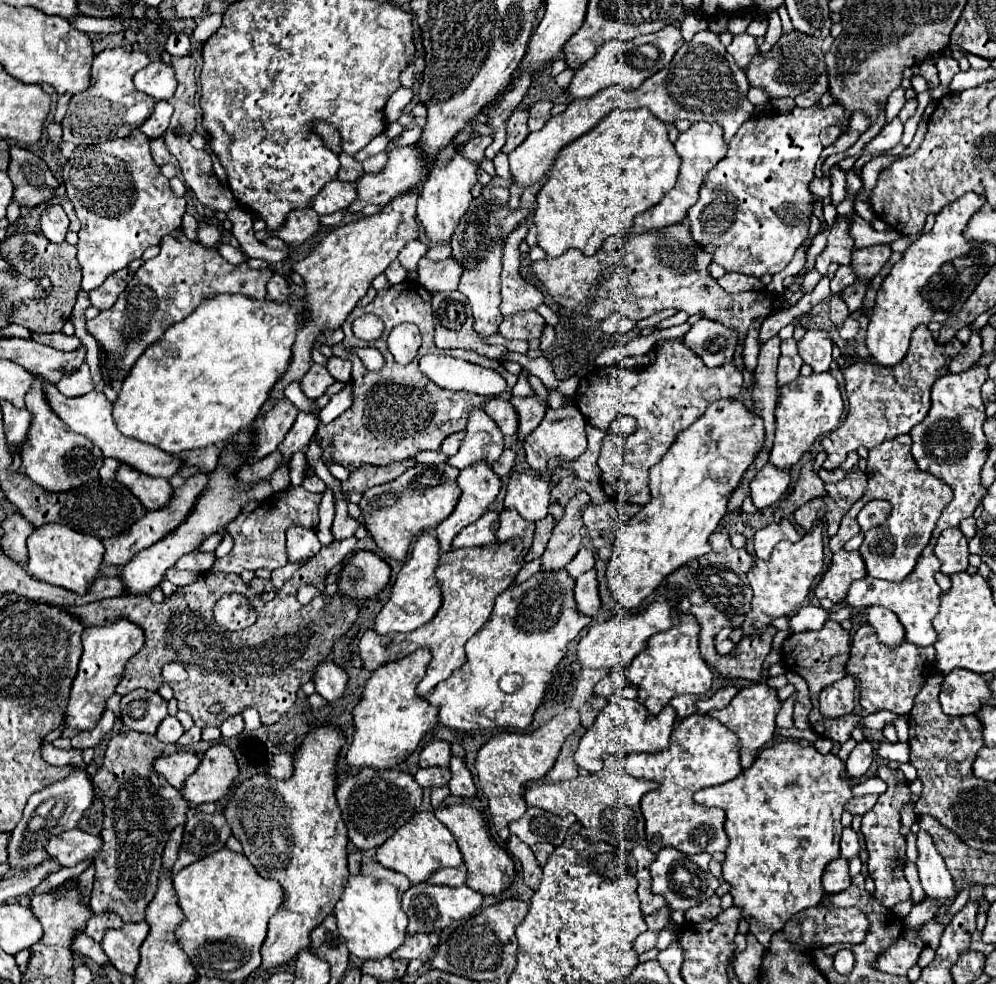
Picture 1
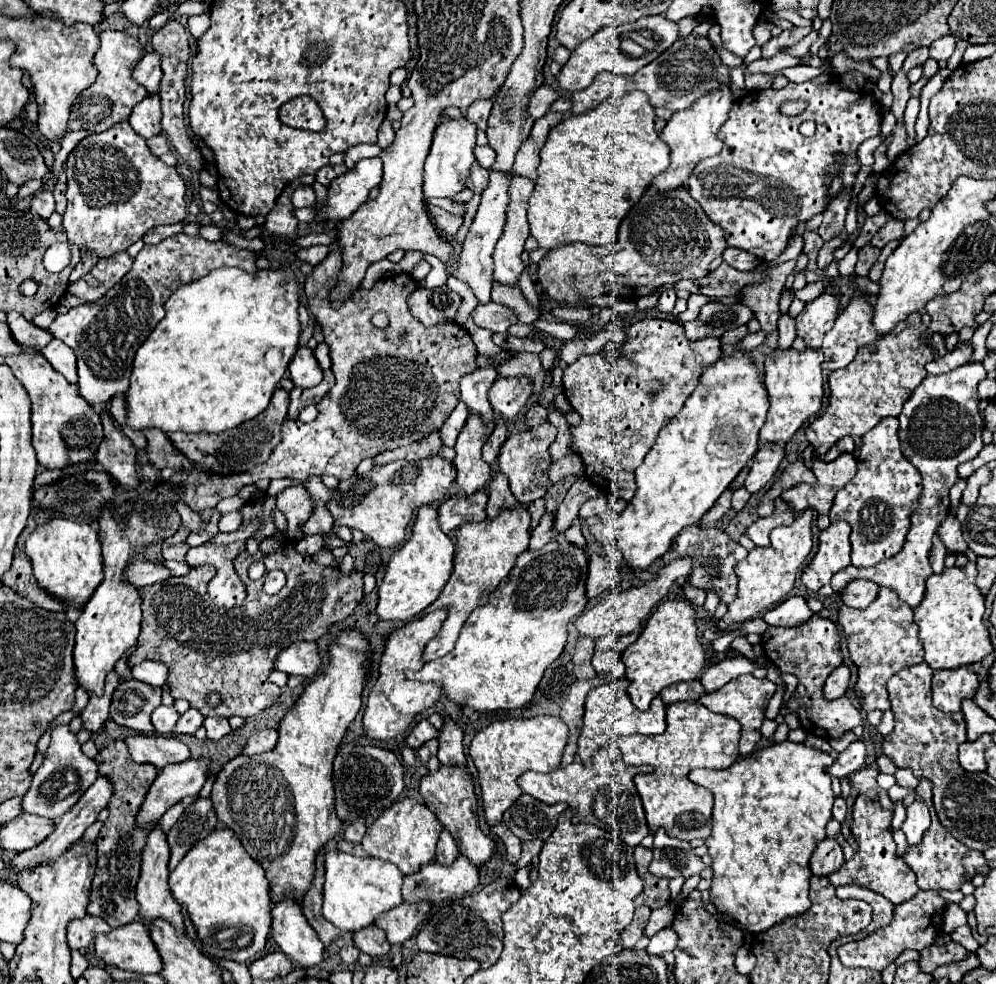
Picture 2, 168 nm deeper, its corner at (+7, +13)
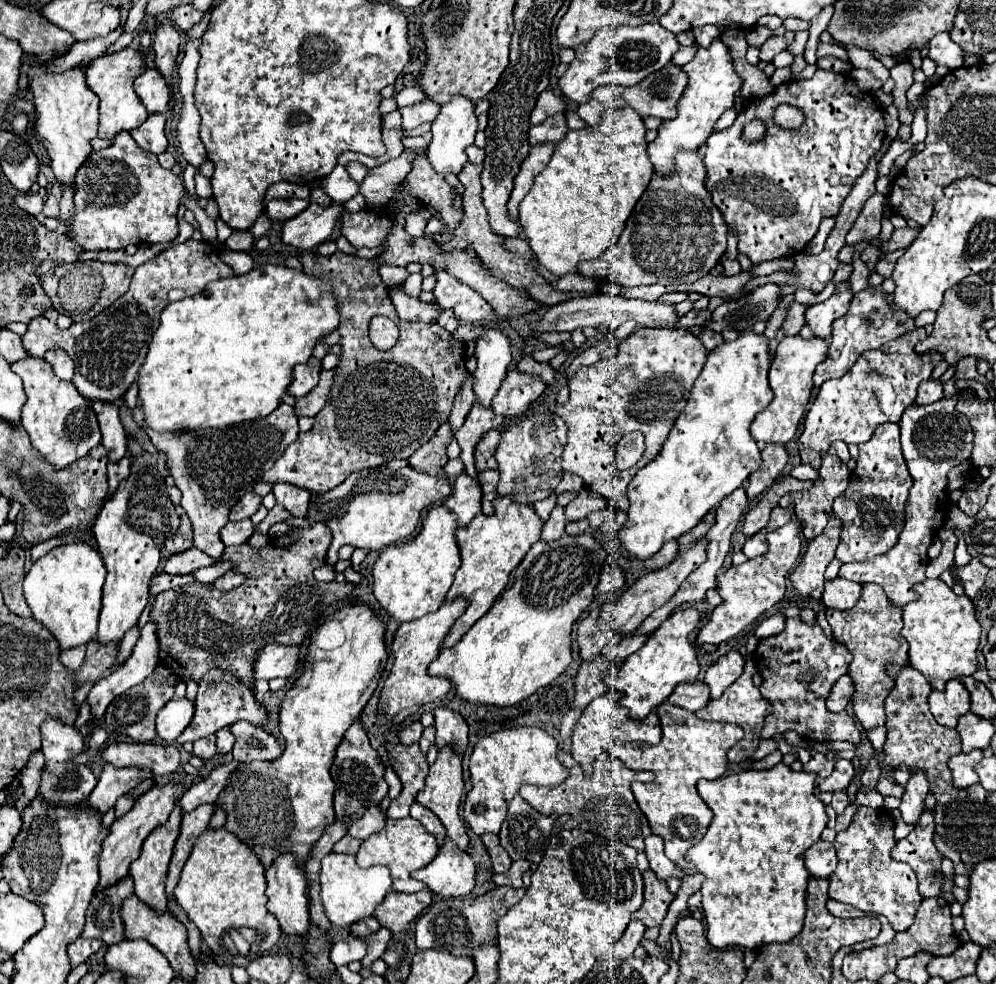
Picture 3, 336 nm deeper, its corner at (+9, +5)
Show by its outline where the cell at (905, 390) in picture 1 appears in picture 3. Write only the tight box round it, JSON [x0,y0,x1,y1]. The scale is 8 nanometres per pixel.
[798,329,936,467]

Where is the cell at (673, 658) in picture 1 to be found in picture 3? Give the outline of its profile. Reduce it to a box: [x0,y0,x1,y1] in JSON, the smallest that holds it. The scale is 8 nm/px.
[604,607,700,719]

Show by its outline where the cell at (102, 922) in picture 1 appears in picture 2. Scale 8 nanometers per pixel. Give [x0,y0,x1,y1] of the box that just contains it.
[68,915,110,949]

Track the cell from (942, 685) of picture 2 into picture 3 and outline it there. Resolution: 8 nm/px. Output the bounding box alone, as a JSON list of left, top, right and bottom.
[928,679,970,727]

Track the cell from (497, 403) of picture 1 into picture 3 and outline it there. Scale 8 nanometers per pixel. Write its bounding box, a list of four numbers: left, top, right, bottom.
[492,369,546,417]

